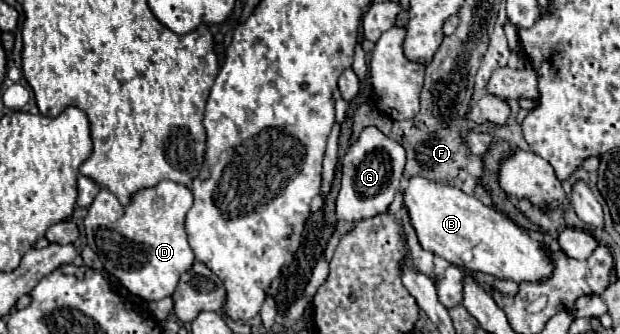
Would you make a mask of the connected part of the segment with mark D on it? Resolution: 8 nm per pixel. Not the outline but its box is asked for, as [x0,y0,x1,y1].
[84,180,194,302]

